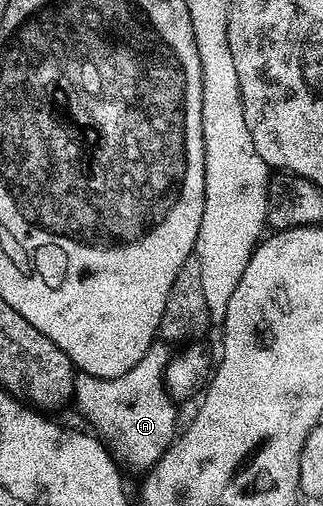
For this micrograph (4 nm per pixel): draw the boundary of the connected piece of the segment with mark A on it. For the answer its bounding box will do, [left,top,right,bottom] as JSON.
[73,343,179,471]

